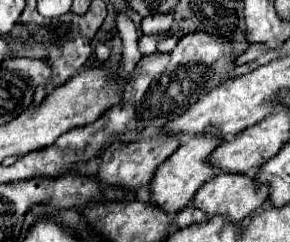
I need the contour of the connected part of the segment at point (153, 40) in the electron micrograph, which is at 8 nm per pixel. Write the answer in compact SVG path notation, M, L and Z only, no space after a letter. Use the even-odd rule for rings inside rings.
M165 31L165 33L155 33L155 35L143 35L143 37L139 39L139 51L141 51L143 55L155 53L155 51L157 51L157 45L159 45L165 37L171 37L171 33Z

